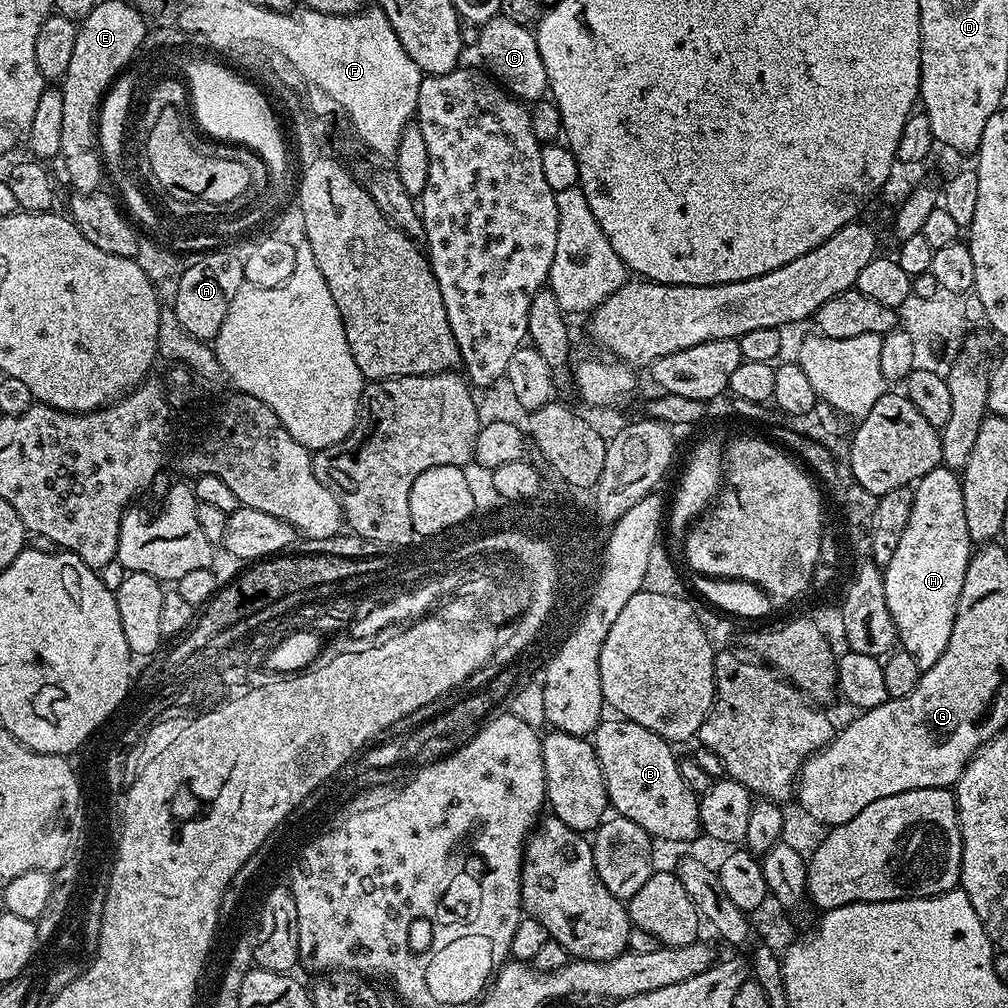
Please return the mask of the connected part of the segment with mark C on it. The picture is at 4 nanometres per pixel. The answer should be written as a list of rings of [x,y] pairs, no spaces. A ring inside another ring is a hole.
[[[503,14],[481,25],[478,32],[478,50],[490,68],[489,73],[517,99],[541,101],[548,92],[548,79],[535,33],[527,25],[512,22]]]

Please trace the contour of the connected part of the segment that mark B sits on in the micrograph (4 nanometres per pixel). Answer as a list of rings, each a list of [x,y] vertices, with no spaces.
[[[623,718],[612,719],[616,720],[601,719],[596,725],[596,731],[590,736],[598,758],[598,766],[602,766],[602,778],[606,782],[611,811],[622,818],[630,818],[630,822],[638,822],[638,826],[642,826],[642,830],[646,830],[649,836],[657,841],[677,840],[678,843],[684,844],[696,835],[699,837],[702,829],[698,793],[686,786],[680,773],[680,760],[672,753],[673,745],[654,734],[654,730],[638,726],[638,722]]]

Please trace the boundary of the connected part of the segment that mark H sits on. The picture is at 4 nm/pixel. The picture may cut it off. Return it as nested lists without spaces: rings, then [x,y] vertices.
[[[945,466],[930,470],[930,474],[916,481],[910,522],[906,522],[906,530],[902,530],[898,550],[894,550],[894,556],[882,568],[886,606],[890,610],[890,618],[894,618],[899,647],[909,652],[922,670],[934,666],[950,642],[950,630],[954,630],[958,598],[962,594],[962,578],[966,578],[966,566],[974,551],[970,530],[966,526],[960,482],[961,477]]]

